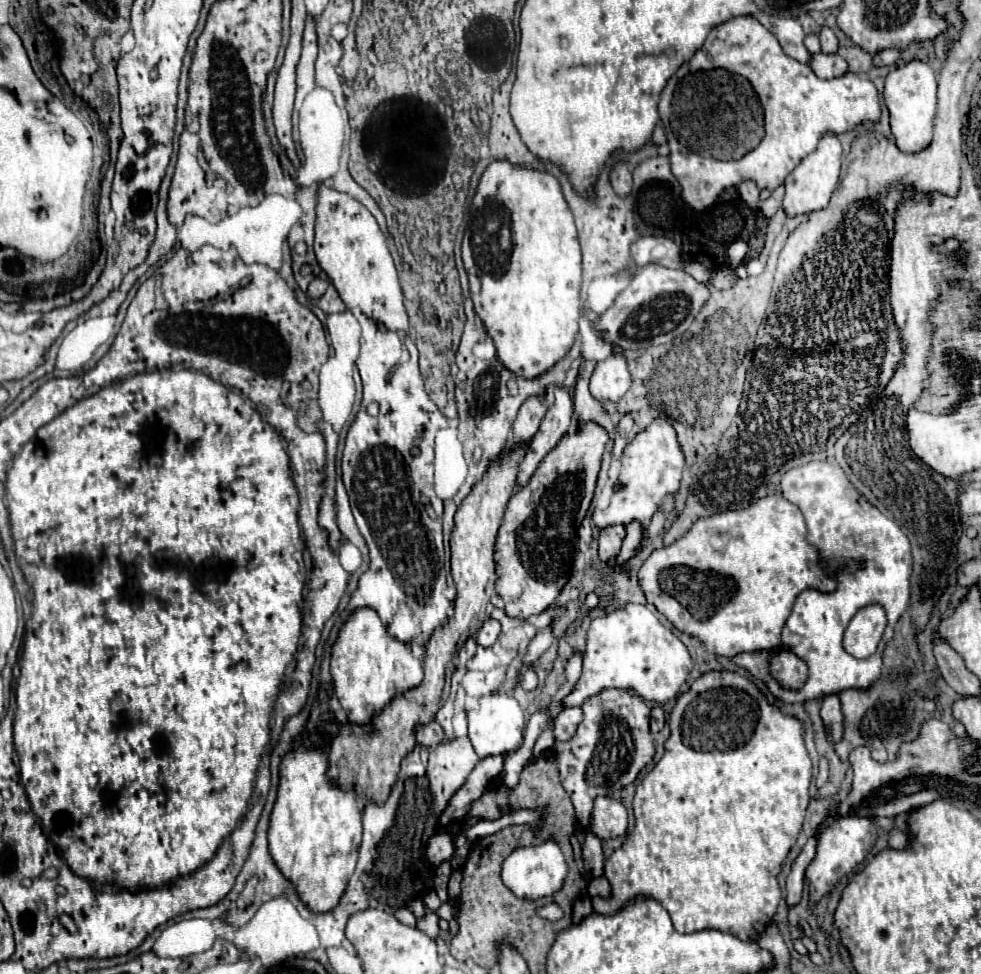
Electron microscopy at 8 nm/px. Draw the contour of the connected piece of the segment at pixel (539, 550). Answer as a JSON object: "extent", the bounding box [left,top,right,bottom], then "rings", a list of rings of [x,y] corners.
{"extent":[496,424,608,618],"rings":[[[586,424],[570,434],[566,434],[558,446],[540,462],[534,476],[526,486],[522,486],[508,502],[504,522],[498,532],[496,540],[496,564],[498,564],[498,582],[496,592],[504,600],[504,612],[510,618],[530,618],[534,614],[544,612],[554,604],[558,594],[562,592],[564,584],[568,582],[568,576],[572,572],[574,556],[576,556],[576,544],[578,544],[578,528],[576,520],[586,516],[586,510],[590,506],[596,476],[600,470],[600,460],[604,446],[608,442],[606,432],[596,424]]]}

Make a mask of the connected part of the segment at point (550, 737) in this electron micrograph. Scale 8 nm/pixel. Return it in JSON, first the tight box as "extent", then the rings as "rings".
{"extent":[534,728,554,758],"rings":[[[548,728],[548,730],[544,730],[542,736],[536,740],[534,758],[538,758],[538,756],[542,756],[544,752],[548,752],[552,746],[554,746],[554,732],[552,732],[552,728]]]}

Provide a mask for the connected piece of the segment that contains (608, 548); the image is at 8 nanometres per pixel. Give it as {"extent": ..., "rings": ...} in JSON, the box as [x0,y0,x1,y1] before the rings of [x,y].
{"extent":[598,524,624,552],"rings":[[[616,524],[616,526],[608,526],[604,530],[600,530],[598,536],[598,552],[618,552],[620,550],[620,542],[624,540],[624,526]]]}

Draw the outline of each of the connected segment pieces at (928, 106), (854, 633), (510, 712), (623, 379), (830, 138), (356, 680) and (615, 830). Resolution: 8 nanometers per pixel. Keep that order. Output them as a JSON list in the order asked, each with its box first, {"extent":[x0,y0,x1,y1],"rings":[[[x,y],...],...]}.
[{"extent":[884,58,936,152],"rings":[[[912,58],[900,68],[892,70],[886,76],[884,84],[884,102],[890,110],[892,136],[900,150],[916,152],[930,144],[932,140],[932,122],[936,114],[936,74],[920,58]]]},{"extent":[844,604,886,658],"rings":[[[878,604],[860,608],[844,632],[844,650],[854,658],[868,658],[876,652],[884,634],[886,614]]]},{"extent":[468,694,524,758],"rings":[[[486,694],[480,698],[476,710],[468,712],[468,738],[480,758],[492,754],[508,754],[520,748],[522,744],[522,730],[524,730],[524,712],[516,698],[508,694]]]},{"extent":[590,354,630,402],"rings":[[[610,354],[608,360],[596,364],[596,370],[590,378],[590,394],[596,400],[618,402],[628,388],[630,388],[630,374],[624,356]]]},{"extent":[784,134,842,216],"rings":[[[822,134],[818,148],[808,154],[786,178],[786,196],[784,196],[784,210],[788,216],[806,214],[812,210],[820,210],[828,204],[832,190],[838,184],[840,176],[840,160],[842,160],[842,144],[836,134]]]},{"extent":[332,608,422,724],"rings":[[[360,608],[350,614],[332,646],[332,684],[334,692],[354,724],[368,724],[396,694],[422,682],[422,662],[406,642],[386,632],[380,616],[372,608]]]},{"extent":[590,796,626,838],"rings":[[[600,796],[594,802],[592,810],[592,820],[590,820],[590,830],[600,838],[616,838],[626,832],[626,808],[620,800],[610,798],[610,796]]]}]

